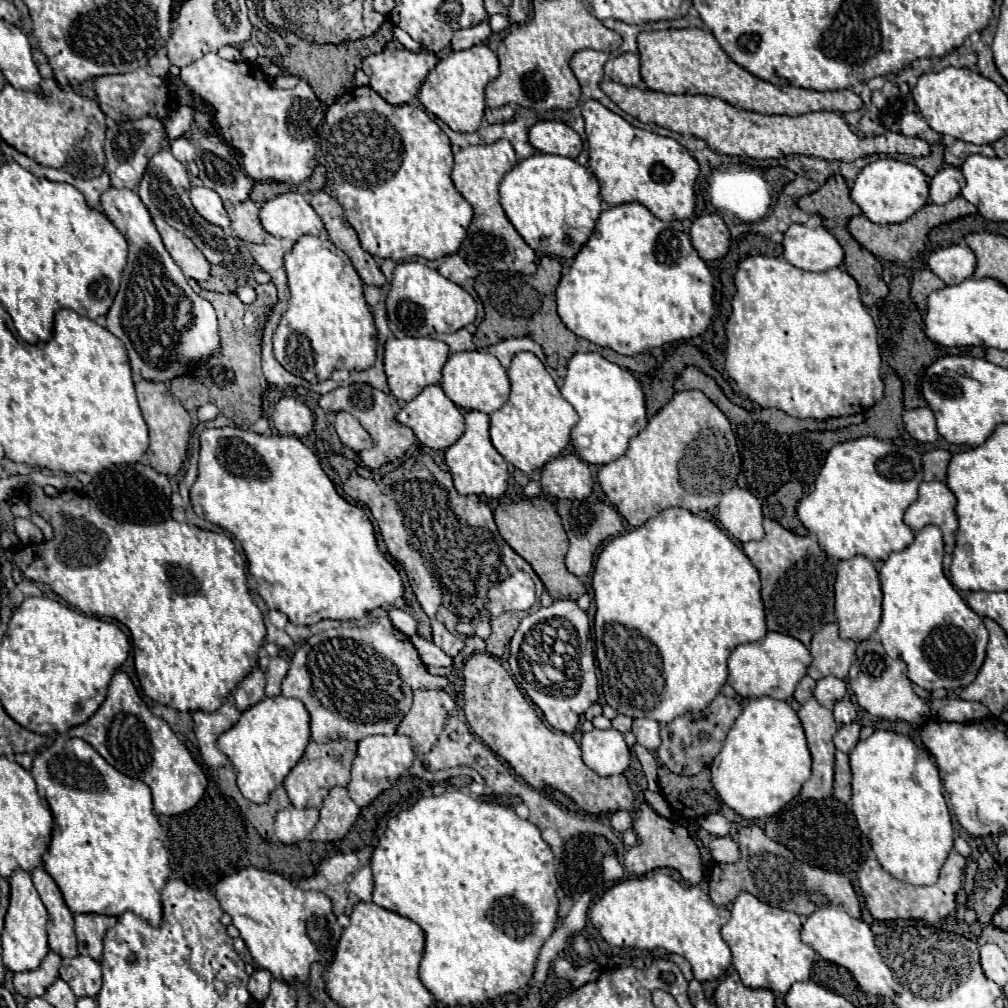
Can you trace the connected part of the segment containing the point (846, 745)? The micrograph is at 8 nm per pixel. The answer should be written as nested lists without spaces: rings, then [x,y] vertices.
[[[852,722],[848,726],[840,726],[840,730],[834,736],[834,746],[836,746],[836,750],[848,754],[852,750],[852,746],[856,746],[858,738],[860,738],[860,724]]]

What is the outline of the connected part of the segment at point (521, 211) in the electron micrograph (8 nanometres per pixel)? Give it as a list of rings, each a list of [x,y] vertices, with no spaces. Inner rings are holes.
[[[536,152],[520,160],[500,182],[500,204],[524,242],[538,254],[574,258],[596,226],[600,206],[598,180],[576,160]]]

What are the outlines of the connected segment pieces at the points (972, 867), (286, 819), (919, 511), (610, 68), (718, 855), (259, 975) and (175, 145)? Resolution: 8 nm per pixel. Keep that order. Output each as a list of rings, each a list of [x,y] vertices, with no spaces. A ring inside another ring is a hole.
[[[975,859],[970,860],[965,869],[965,880],[964,880],[964,889],[967,894],[971,894],[974,888],[974,877],[978,870],[978,864]]]
[[[282,808],[274,818],[274,836],[284,844],[306,840],[318,822],[318,808]]]
[[[922,482],[918,488],[918,500],[908,506],[904,514],[904,522],[912,530],[920,530],[928,524],[934,524],[942,530],[944,542],[948,546],[954,546],[956,540],[956,498],[946,488],[944,482]]]
[[[626,52],[620,54],[612,60],[608,60],[604,64],[604,72],[606,72],[606,80],[614,80],[626,86],[640,86],[642,84],[642,76],[640,76],[640,60],[638,54]]]
[[[730,836],[712,838],[708,848],[716,862],[736,862],[736,858],[738,858],[738,846]]]
[[[256,970],[256,972],[250,976],[248,992],[252,994],[254,1000],[264,1000],[264,998],[268,996],[270,978],[272,978],[272,974],[270,974],[268,970]]]
[[[184,136],[172,140],[172,142],[170,142],[170,148],[172,148],[174,158],[180,160],[182,164],[190,164],[190,162],[194,160],[194,152],[196,152],[196,148],[194,148],[194,144],[188,142]]]

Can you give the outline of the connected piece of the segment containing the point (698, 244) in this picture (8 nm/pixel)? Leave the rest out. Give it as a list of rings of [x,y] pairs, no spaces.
[[[704,214],[690,226],[690,242],[702,260],[718,260],[728,252],[730,232],[718,214]]]

